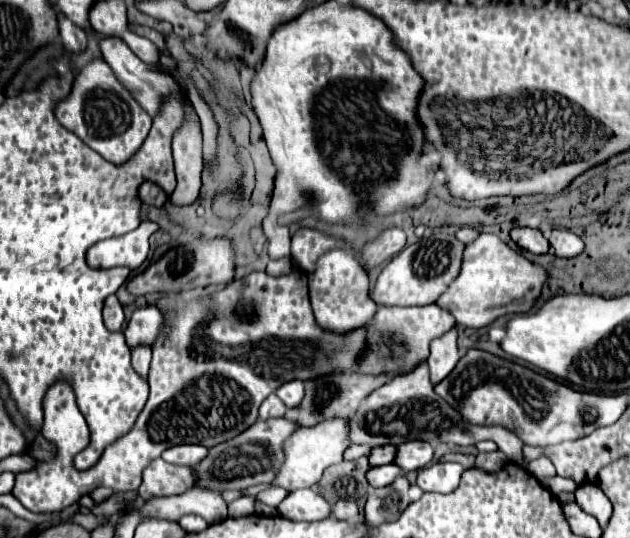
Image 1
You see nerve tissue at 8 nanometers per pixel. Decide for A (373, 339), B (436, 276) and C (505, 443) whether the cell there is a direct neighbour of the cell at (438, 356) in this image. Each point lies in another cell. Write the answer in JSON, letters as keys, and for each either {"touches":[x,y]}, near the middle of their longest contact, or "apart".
{"A":{"touches":[436,339]},"B":"apart","C":{"touches":[429,375]}}

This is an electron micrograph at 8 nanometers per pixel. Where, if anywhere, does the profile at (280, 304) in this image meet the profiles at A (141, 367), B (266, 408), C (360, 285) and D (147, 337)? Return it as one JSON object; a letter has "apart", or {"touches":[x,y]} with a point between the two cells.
{"A":{"touches":[150,361]},"B":{"touches":[262,402]},"C":{"touches":[314,315]},"D":{"touches":[161,323]}}

